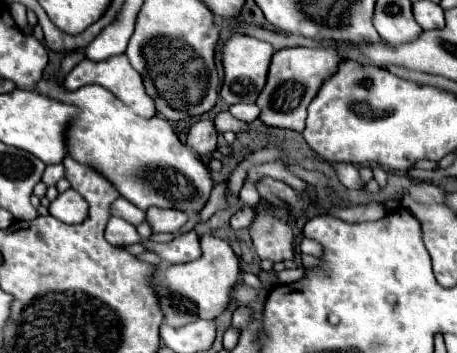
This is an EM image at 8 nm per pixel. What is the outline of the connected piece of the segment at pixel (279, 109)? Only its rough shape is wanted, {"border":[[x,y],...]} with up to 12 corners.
{"border":[[275,52],[257,98],[267,126],[305,128],[307,104],[347,56]]}

